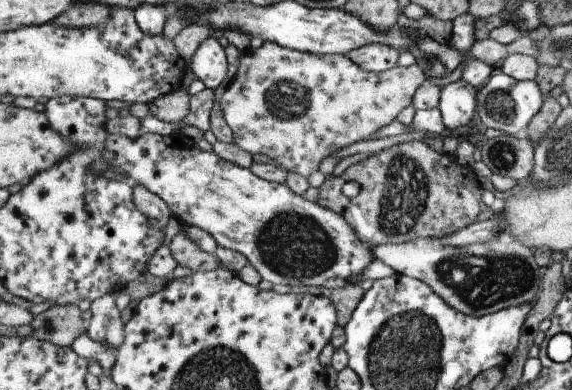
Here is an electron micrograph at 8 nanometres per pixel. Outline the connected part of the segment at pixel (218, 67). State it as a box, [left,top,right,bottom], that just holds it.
[190,37,227,91]

